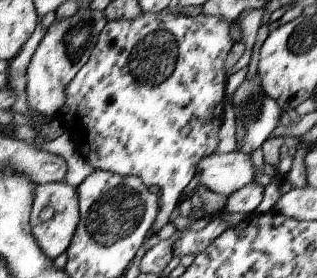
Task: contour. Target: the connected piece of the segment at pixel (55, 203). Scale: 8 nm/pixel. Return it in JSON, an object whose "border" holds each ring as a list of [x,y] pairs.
{"border":[[[64,181],[45,183],[35,186],[33,194],[35,194],[35,198],[33,198],[30,214],[33,238],[39,246],[39,250],[47,258],[55,260],[65,250],[69,250],[70,243],[73,242],[75,231],[78,228],[78,222],[81,218],[78,188]]]}

